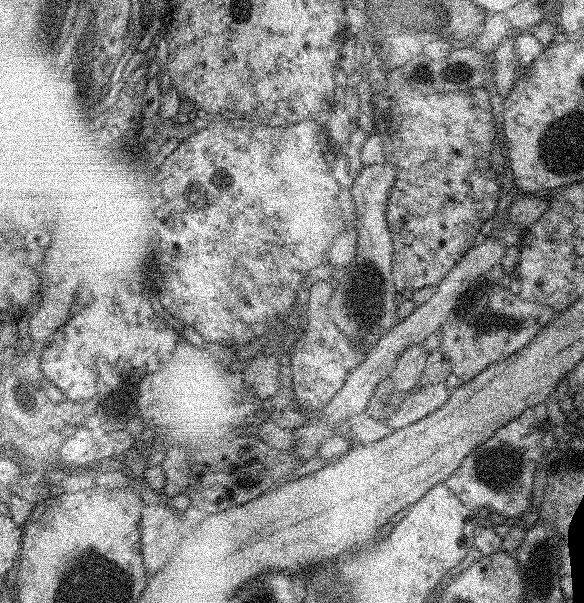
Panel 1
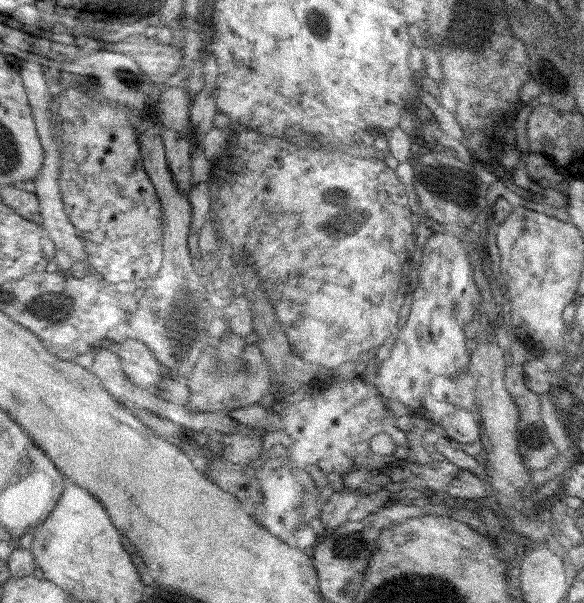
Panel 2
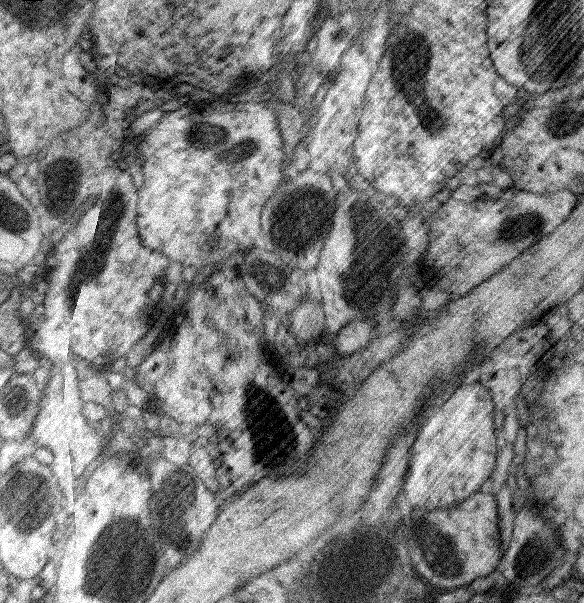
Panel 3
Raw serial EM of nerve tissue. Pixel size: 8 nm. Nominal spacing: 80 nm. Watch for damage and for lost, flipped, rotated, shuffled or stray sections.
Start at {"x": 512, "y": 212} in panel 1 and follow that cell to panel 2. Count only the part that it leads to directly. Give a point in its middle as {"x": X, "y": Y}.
{"x": 25, "y": 205}

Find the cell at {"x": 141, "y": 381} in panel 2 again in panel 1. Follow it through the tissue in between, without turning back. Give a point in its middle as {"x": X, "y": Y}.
{"x": 409, "y": 369}

